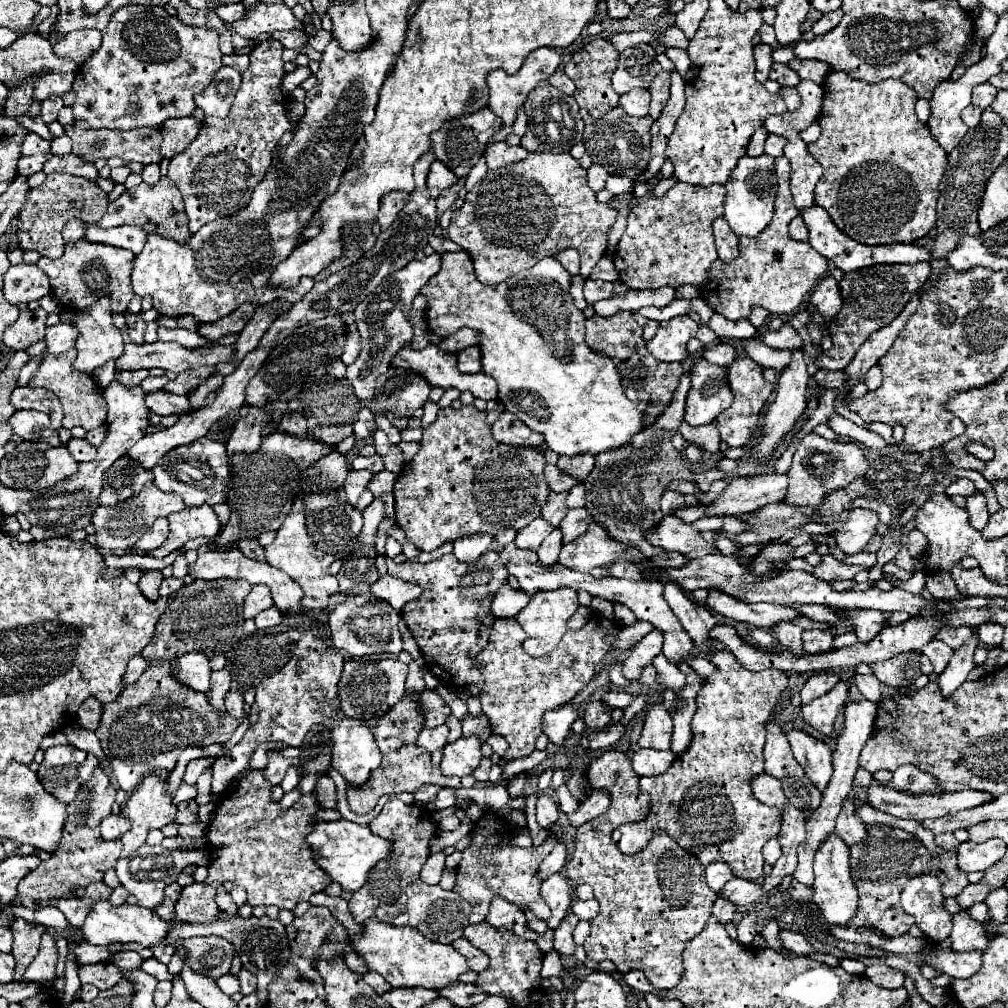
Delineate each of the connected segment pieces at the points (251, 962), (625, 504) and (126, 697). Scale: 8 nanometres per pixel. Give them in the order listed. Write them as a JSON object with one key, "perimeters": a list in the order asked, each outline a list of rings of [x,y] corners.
{"perimeters":[[[[220,911],[218,919],[214,919],[212,923],[180,923],[180,921],[176,921],[174,927],[170,929],[170,933],[166,935],[166,941],[164,941],[164,943],[158,943],[158,945],[154,945],[154,947],[150,947],[150,949],[152,949],[154,957],[156,957],[160,963],[170,963],[172,949],[174,949],[174,945],[176,945],[178,939],[188,939],[188,937],[210,937],[210,935],[218,935],[218,937],[222,937],[222,939],[226,939],[226,941],[230,941],[230,943],[234,945],[234,951],[236,951],[236,955],[240,957],[242,967],[248,969],[250,973],[254,973],[254,975],[258,977],[258,991],[256,991],[258,997],[260,997],[258,1007],[260,1007],[262,1003],[266,1003],[266,987],[268,987],[268,983],[270,983],[272,979],[276,979],[278,971],[282,971],[282,967],[286,965],[286,959],[290,957],[290,947],[288,947],[288,939],[286,939],[286,929],[284,929],[284,925],[282,925],[280,921],[270,919],[268,915],[264,915],[264,917],[260,917],[260,919],[258,919],[258,917],[248,917],[248,919],[244,919],[244,917],[240,917],[240,915],[228,915],[228,913]]],[[[684,373],[672,403],[658,417],[658,421],[646,431],[634,435],[628,445],[598,455],[596,467],[584,481],[586,509],[590,507],[590,513],[596,517],[596,521],[600,521],[616,541],[636,547],[646,559],[662,551],[654,547],[650,541],[646,541],[646,531],[656,527],[664,517],[664,513],[660,511],[660,497],[664,495],[670,481],[686,479],[698,483],[698,473],[690,471],[690,463],[686,461],[686,457],[680,451],[676,451],[672,445],[672,433],[678,431],[682,423],[688,389],[690,389],[690,373]]],[[[156,661],[136,683],[128,685],[116,701],[104,705],[102,723],[96,735],[120,787],[130,793],[142,781],[142,775],[158,769],[174,769],[174,763],[158,763],[160,755],[186,747],[226,743],[236,727],[238,721],[230,715],[224,715],[222,719],[204,693],[180,683],[170,671],[170,661]]]]}

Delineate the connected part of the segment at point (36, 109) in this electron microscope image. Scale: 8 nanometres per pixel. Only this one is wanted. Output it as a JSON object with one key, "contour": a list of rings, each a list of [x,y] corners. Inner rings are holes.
{"contour":[[[32,101],[30,103],[30,109],[28,109],[27,113],[24,113],[24,117],[18,117],[18,123],[26,129],[26,131],[32,131],[32,133],[38,133],[42,139],[46,139],[46,141],[54,141],[56,137],[50,133],[50,129],[48,129],[48,125],[40,119],[40,102]]]}

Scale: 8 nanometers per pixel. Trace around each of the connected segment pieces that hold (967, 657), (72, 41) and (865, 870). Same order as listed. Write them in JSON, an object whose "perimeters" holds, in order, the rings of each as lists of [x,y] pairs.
{"perimeters":[[[[974,633],[966,643],[962,643],[954,651],[948,667],[938,675],[938,685],[940,685],[940,691],[944,697],[952,695],[954,689],[958,689],[968,679],[968,673],[976,667],[972,655],[978,645],[980,645],[980,641],[978,641],[978,635]]],[[[96,29],[72,31],[72,33],[66,33],[54,45],[54,53],[58,57],[70,57],[78,65],[82,65],[100,47],[100,41],[102,41],[102,33]]],[[[876,823],[866,825],[866,841],[850,847],[850,875],[858,889],[860,901],[858,901],[856,915],[846,923],[846,927],[876,929],[886,937],[904,935],[914,925],[914,919],[906,915],[898,903],[900,903],[902,887],[906,885],[910,877],[916,875],[914,867],[938,867],[938,869],[928,869],[926,873],[938,875],[938,879],[942,879],[946,897],[956,897],[968,885],[966,873],[958,869],[954,849],[944,851],[940,855],[932,855],[922,845],[920,839],[916,839],[904,829],[894,829],[894,827],[876,825]]]]}

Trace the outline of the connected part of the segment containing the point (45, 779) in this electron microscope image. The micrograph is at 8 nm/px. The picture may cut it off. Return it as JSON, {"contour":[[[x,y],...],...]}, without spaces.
{"contour":[[[56,745],[56,747],[46,749],[44,761],[38,767],[38,779],[46,787],[46,791],[50,791],[58,801],[72,803],[78,789],[92,777],[94,769],[98,765],[100,765],[98,757],[88,753],[88,751],[80,751],[80,749],[72,747],[72,745]]]}

